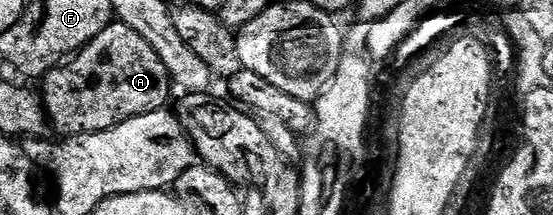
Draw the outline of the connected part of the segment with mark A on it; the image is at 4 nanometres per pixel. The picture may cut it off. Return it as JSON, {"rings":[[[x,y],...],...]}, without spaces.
{"rings":[[[119,23],[105,27],[85,49],[44,74],[42,84],[44,112],[48,114],[49,122],[55,128],[57,125],[64,135],[97,133],[110,127],[118,127],[118,123],[126,123],[126,119],[165,108],[169,104],[168,96],[174,92],[172,78],[168,76],[166,63],[158,59],[158,51],[154,51],[154,47],[150,47],[150,43],[146,43],[146,39],[138,35],[138,31]]]}

